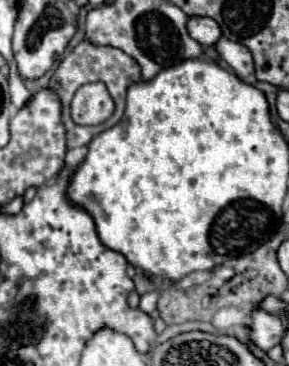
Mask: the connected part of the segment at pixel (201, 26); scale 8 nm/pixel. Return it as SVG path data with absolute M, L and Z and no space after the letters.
M191 16L187 22L187 30L189 30L189 36L203 46L213 46L221 36L219 24L207 16L201 16L201 18Z

